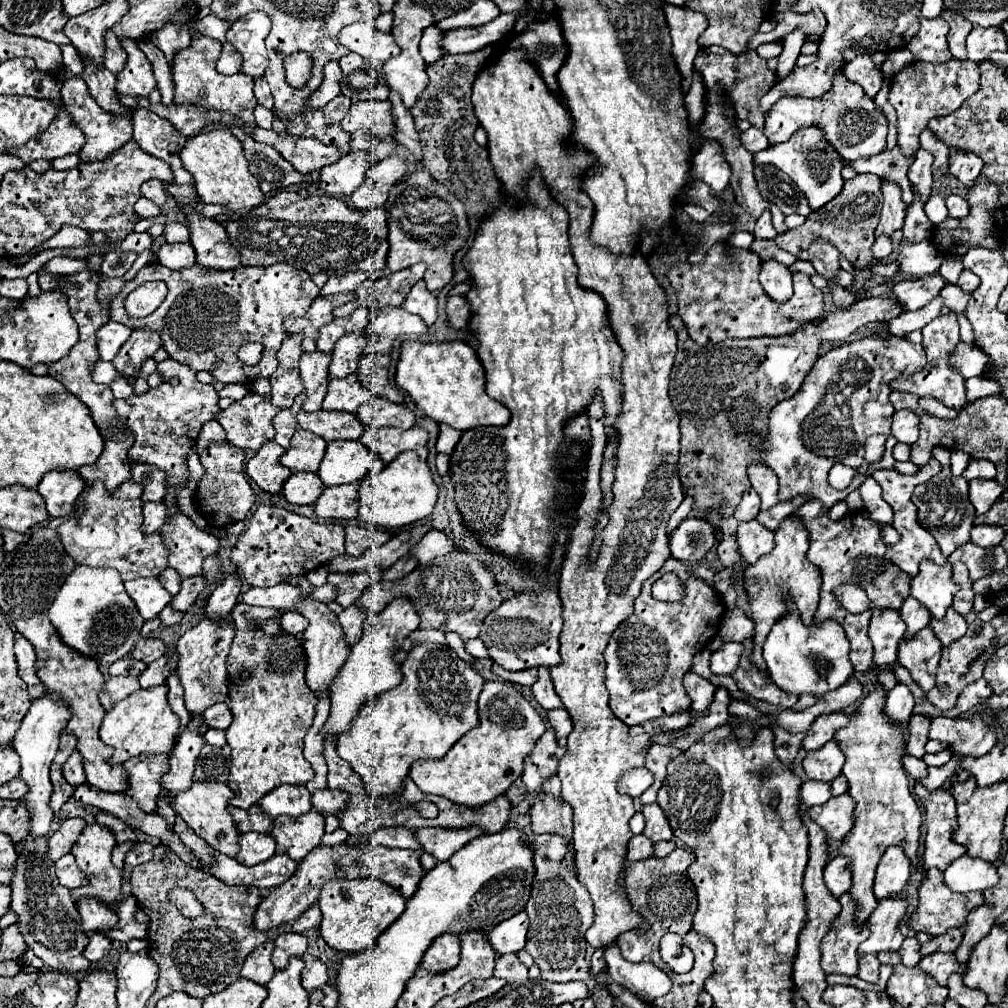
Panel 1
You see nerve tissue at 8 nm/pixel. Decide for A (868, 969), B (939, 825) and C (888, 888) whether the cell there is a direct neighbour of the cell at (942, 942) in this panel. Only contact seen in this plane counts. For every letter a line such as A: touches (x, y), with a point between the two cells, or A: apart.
A: apart
B: apart
C: apart

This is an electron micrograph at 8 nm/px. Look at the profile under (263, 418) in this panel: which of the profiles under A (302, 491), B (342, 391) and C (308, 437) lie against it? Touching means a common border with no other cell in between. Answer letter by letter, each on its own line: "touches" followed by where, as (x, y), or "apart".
A: apart
B: apart
C: apart

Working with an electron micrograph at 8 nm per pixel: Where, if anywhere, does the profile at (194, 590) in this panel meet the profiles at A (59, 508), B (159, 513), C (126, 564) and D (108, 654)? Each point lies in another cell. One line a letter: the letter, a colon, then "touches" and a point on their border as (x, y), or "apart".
A: apart
B: apart
C: apart
D: apart

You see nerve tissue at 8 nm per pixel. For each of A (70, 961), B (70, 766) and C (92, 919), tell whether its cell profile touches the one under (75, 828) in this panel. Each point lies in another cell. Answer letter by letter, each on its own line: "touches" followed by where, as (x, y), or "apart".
A: touches (48, 850)
B: apart
C: apart

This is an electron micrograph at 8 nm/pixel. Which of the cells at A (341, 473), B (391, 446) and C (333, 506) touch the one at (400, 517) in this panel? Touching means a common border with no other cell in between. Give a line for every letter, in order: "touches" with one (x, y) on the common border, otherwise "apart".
A: touches (374, 472)
B: touches (407, 451)
C: touches (358, 500)

